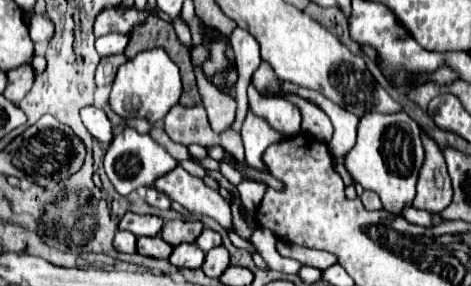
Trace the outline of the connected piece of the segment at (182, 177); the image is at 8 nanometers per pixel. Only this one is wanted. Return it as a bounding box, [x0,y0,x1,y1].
[156,165,234,229]

